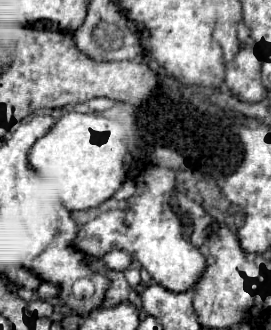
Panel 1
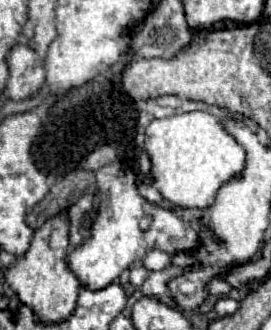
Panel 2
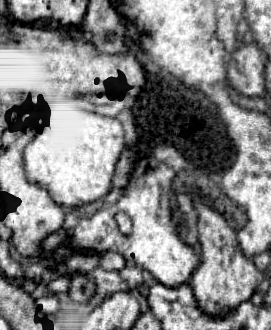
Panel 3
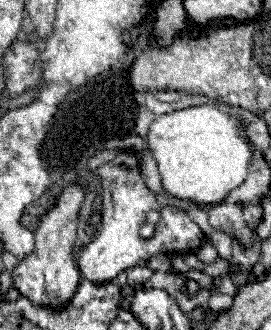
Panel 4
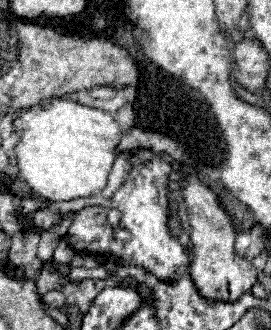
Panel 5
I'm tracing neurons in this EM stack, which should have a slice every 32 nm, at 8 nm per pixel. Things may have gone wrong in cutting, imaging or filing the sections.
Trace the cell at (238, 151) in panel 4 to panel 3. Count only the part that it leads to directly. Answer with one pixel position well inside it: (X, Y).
(74, 152)

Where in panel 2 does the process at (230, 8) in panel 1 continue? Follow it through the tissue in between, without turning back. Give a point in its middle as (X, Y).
(42, 9)

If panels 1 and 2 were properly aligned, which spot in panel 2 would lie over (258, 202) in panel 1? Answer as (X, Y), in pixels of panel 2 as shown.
(12, 202)

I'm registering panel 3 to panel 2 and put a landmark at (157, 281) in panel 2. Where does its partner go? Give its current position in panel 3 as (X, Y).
(113, 281)

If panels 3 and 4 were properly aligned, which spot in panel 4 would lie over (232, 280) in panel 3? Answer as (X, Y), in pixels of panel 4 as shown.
(38, 280)

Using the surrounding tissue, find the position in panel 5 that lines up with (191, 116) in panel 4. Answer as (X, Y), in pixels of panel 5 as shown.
(79, 116)

